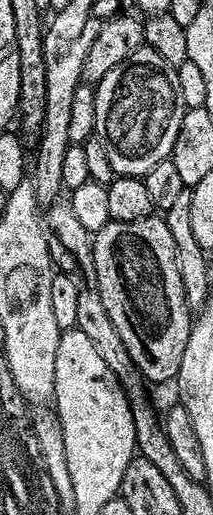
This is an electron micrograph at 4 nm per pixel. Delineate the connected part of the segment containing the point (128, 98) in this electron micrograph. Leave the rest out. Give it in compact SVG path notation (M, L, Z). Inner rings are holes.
M139 46L122 64L110 68L102 80L95 83L96 99L94 100L94 116L96 117L95 137L102 140L102 148L106 148L106 160L110 160L110 168L116 176L142 176L154 164L171 155L174 140L178 140L178 124L182 124L185 107L178 101L173 71L150 47Z

